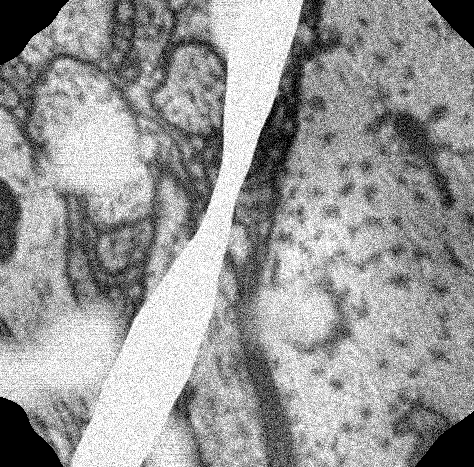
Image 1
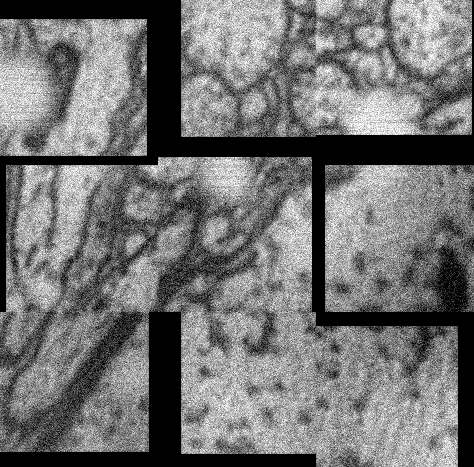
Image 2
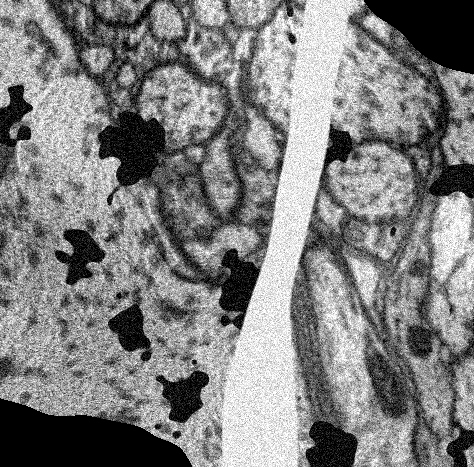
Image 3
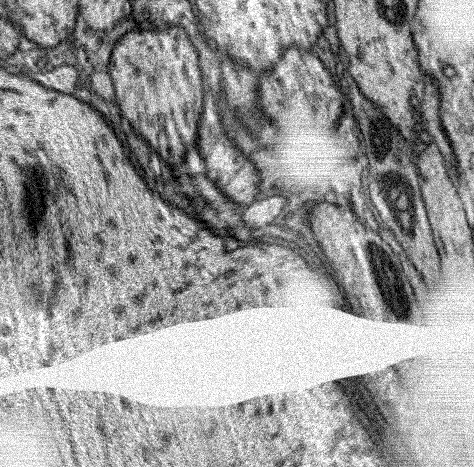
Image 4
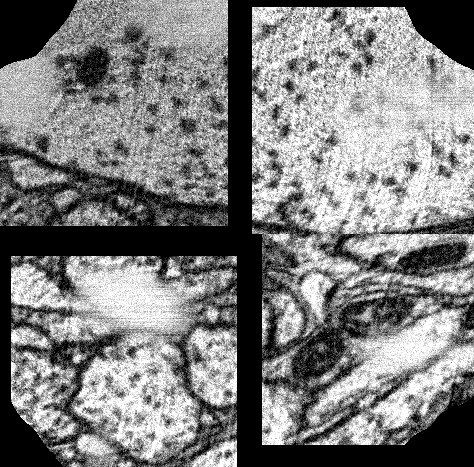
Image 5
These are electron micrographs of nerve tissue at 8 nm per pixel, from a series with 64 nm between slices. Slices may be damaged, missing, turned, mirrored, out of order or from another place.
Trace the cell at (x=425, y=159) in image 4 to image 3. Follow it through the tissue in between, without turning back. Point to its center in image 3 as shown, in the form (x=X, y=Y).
(x=471, y=409)

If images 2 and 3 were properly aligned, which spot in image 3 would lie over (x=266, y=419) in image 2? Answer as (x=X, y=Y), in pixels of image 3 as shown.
(x=108, y=386)

